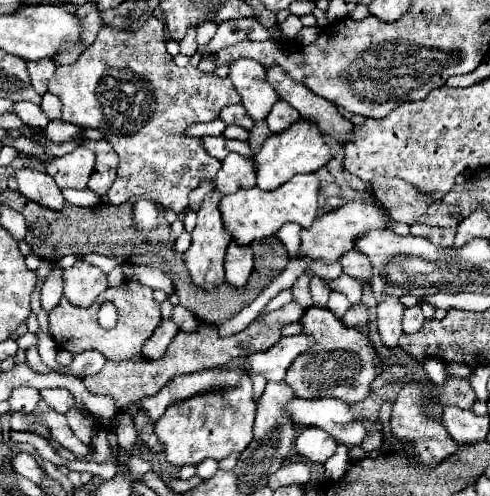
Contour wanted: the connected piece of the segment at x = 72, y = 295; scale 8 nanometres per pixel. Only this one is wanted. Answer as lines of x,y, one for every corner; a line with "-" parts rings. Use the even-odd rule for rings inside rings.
77,262
73,268
65,270
65,296
71,304
79,308
89,308
101,292
107,290
107,276
97,266
87,262

